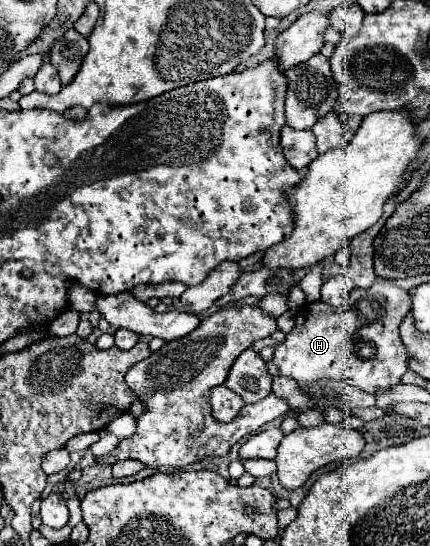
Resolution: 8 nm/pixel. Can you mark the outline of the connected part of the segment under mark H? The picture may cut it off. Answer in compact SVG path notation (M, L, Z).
M376 278L370 288L354 288L348 302L332 308L324 302L304 304L296 314L296 326L282 344L274 348L274 364L282 376L294 378L302 390L310 380L338 378L376 394L380 388L400 384L406 372L406 348L400 340L400 324L410 310L410 294L390 280Z

